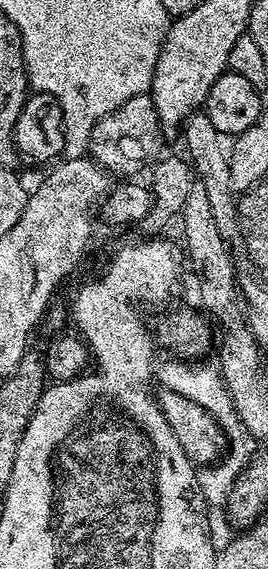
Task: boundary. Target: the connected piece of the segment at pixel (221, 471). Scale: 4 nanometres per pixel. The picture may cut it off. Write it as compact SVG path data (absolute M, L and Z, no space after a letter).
M175 361L179 363L167 363L158 368L157 379L163 382L162 386L166 390L181 393L181 397L189 397L189 401L197 401L201 409L205 409L219 423L226 442L229 444L229 454L220 459L218 463L204 466L198 472L199 488L203 490L203 498L208 504L226 504L227 494L233 489L237 477L243 472L243 468L249 458L247 451L248 436L243 430L243 422L237 417L235 406L231 400L231 394L227 391L227 386L223 384L223 377L219 373L218 366L211 367L207 361Z

